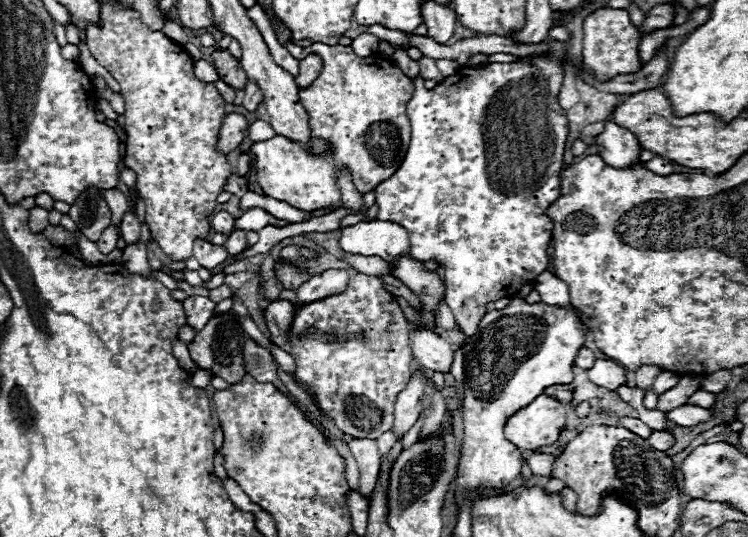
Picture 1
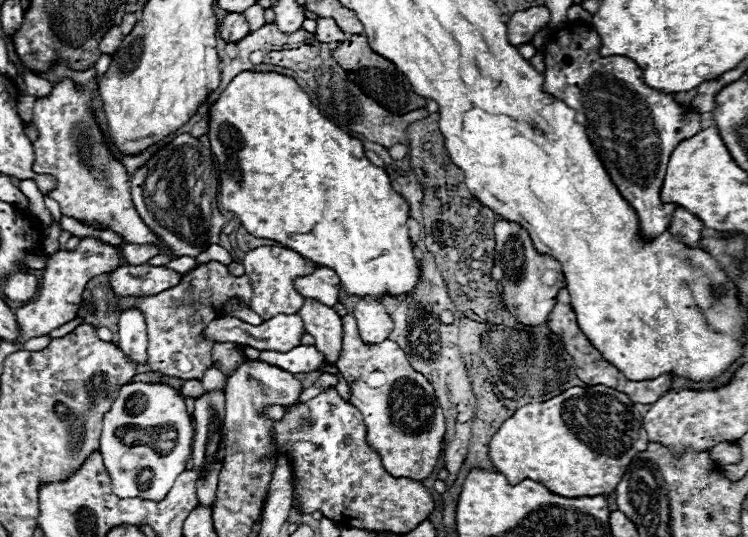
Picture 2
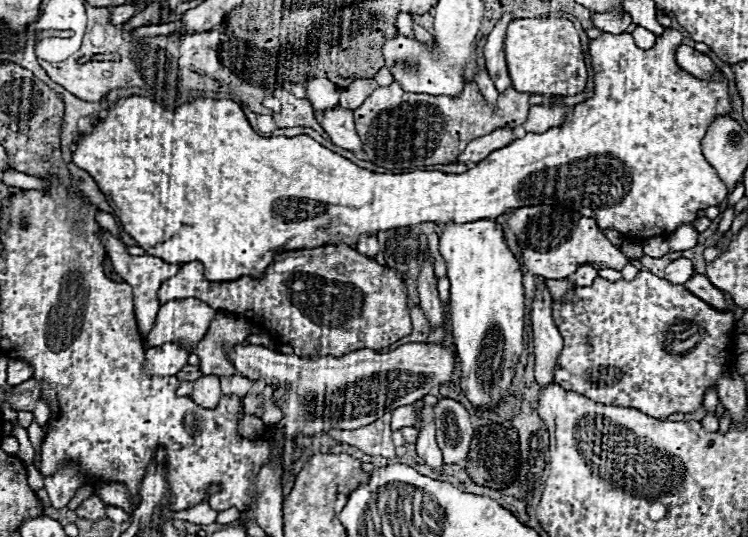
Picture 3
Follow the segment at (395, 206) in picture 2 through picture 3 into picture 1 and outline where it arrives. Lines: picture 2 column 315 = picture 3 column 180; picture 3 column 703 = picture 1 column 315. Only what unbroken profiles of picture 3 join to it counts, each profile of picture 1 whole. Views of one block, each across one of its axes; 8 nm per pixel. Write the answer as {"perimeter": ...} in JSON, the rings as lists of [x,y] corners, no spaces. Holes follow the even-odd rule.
{"perimeter":[[[334,46],[334,54],[324,56],[324,66],[316,82],[298,90],[302,106],[308,112],[310,136],[326,140],[332,150],[314,156],[298,142],[278,134],[270,140],[254,142],[250,154],[256,158],[260,188],[266,196],[304,212],[332,210],[340,200],[336,176],[346,168],[360,194],[372,192],[382,180],[388,180],[404,160],[410,144],[406,104],[412,94],[412,80],[392,62],[376,54],[360,58],[352,46]]]}

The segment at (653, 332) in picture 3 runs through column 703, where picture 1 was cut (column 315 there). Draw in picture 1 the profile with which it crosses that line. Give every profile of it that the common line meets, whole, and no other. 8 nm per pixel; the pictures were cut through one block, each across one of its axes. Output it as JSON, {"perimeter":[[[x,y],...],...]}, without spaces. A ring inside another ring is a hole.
{"perimeter":[[[352,270],[350,284],[342,294],[296,306],[288,332],[290,342],[294,344],[290,350],[290,356],[296,362],[294,378],[308,386],[320,410],[332,418],[344,434],[354,438],[378,438],[392,428],[396,398],[406,388],[414,368],[414,358],[408,348],[408,328],[410,324],[404,318],[402,308],[384,288],[384,282]]]}

